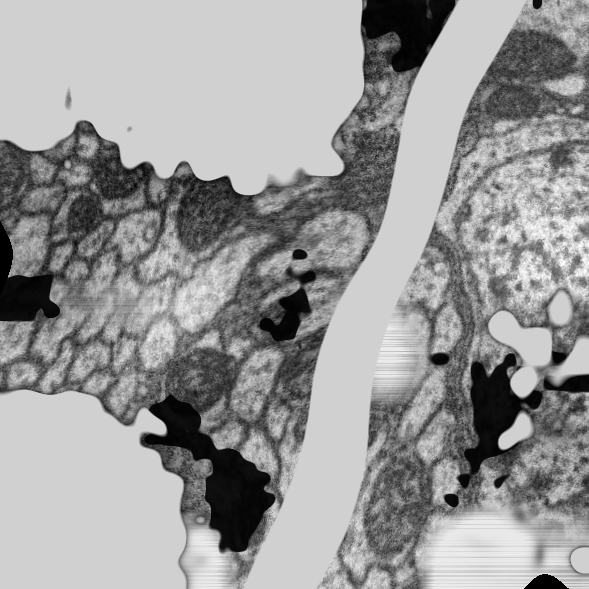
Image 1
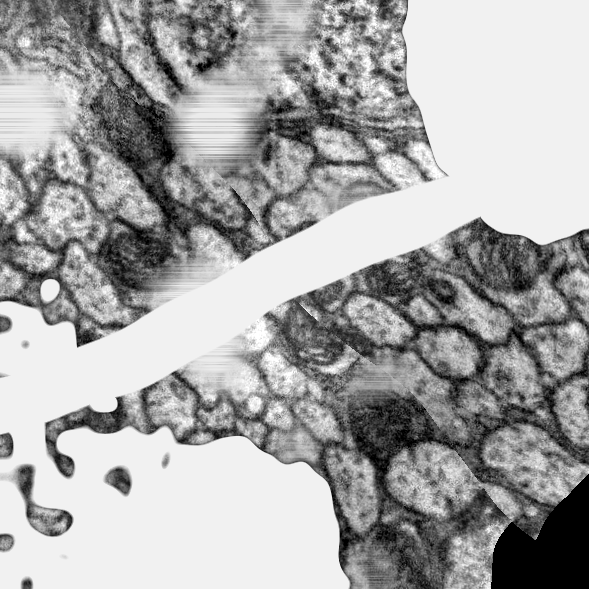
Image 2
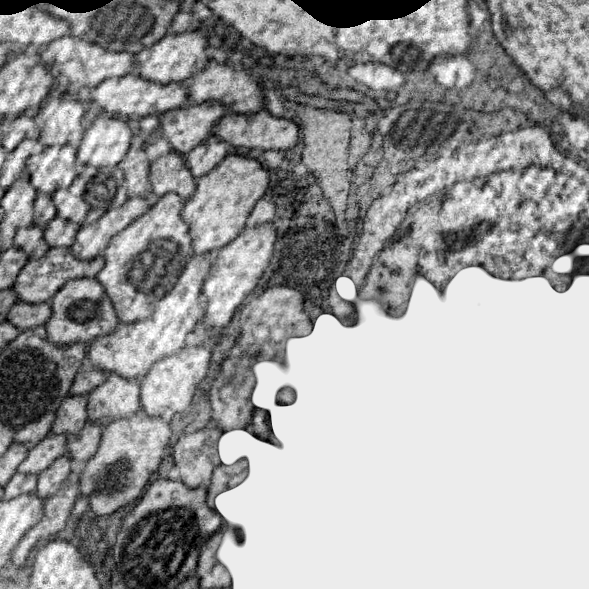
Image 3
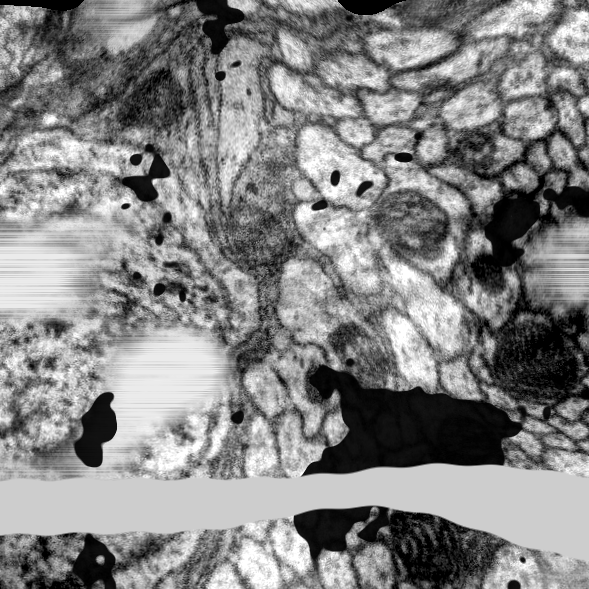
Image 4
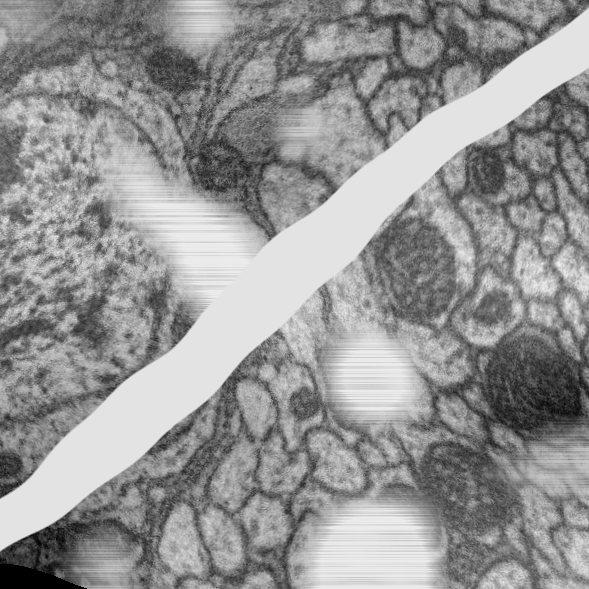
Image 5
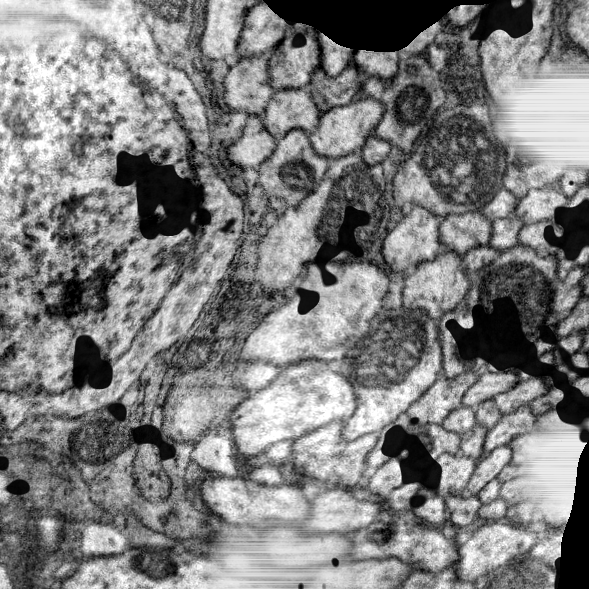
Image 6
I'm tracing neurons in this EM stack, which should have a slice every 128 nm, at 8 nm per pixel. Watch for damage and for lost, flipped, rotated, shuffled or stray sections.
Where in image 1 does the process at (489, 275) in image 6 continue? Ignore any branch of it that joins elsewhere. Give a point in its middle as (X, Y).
(103, 271)

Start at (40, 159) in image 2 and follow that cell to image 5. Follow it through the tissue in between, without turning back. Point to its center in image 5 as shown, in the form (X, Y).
(359, 37)

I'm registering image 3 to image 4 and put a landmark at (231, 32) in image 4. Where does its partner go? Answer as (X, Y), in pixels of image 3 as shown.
(322, 107)

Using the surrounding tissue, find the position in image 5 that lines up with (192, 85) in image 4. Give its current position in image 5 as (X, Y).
(199, 67)

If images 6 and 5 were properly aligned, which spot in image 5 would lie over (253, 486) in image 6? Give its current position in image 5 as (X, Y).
(360, 55)

